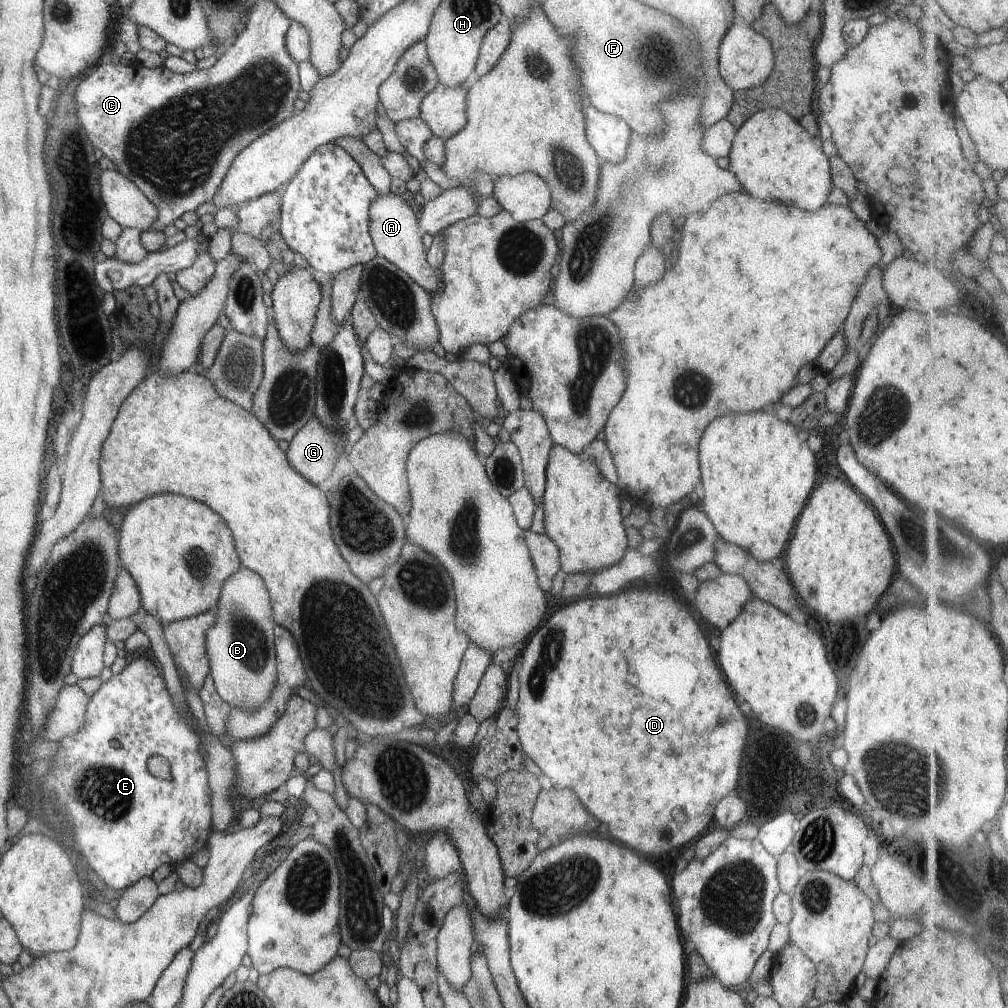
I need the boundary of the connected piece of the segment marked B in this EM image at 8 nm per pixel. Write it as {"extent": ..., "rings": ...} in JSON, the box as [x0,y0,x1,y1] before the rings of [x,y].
{"extent":[205,569,277,712],"rings":[[[237,569],[223,580],[214,608],[215,622],[205,632],[205,650],[211,678],[223,702],[245,712],[255,712],[269,698],[277,678],[274,622],[267,587],[250,569]]]}

